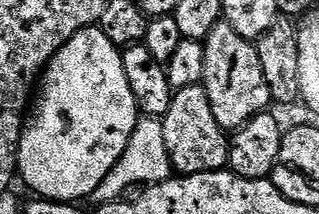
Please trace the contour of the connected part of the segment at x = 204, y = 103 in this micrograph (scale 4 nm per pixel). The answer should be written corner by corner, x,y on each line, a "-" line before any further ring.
204,86
175,92
170,101
170,109
166,109
162,118
162,137
166,140
166,153
177,176
223,171
228,167
230,135
222,129
222,125
218,125

